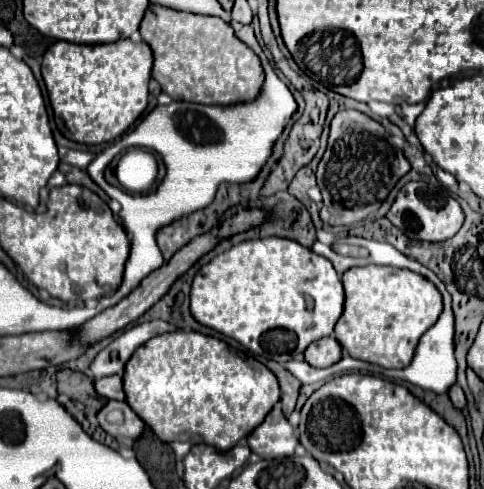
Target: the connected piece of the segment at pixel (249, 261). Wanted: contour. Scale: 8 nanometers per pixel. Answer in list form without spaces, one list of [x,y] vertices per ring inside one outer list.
[[[246,240],[232,246],[228,252],[218,254],[198,270],[190,290],[190,312],[200,324],[238,340],[254,354],[286,364],[288,360],[302,360],[302,352],[312,342],[334,332],[334,324],[344,308],[344,288],[340,282],[340,274],[328,260],[300,244],[294,244],[294,240]]]

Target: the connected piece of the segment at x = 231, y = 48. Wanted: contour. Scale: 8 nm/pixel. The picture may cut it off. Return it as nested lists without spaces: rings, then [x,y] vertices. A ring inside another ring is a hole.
[[[150,4],[140,24],[140,36],[154,52],[152,78],[160,84],[162,92],[172,96],[172,100],[224,106],[224,104],[254,100],[256,94],[260,94],[260,88],[264,84],[264,72],[262,72],[260,60],[244,42],[236,38],[236,34],[232,32],[232,26],[224,22],[222,18],[190,14],[190,12],[164,8],[160,4]]]

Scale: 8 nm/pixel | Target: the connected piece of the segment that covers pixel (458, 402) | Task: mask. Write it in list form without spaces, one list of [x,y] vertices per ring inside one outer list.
[[[454,384],[452,388],[448,388],[448,396],[450,396],[450,400],[452,400],[452,404],[456,408],[462,410],[466,406],[466,396],[464,396],[464,392],[462,392],[462,388],[458,384]]]

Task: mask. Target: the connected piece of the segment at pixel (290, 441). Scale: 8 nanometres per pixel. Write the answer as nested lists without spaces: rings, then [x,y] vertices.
[[[274,404],[272,412],[268,412],[264,422],[248,434],[246,442],[248,442],[248,448],[260,458],[292,456],[298,446],[294,428],[284,418],[280,404]]]

